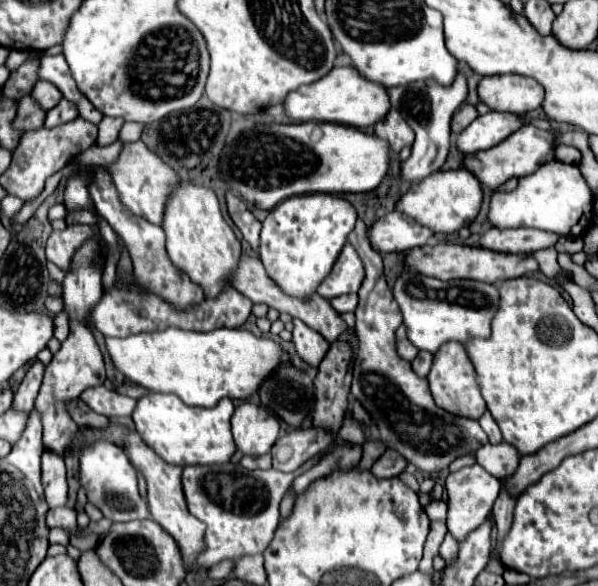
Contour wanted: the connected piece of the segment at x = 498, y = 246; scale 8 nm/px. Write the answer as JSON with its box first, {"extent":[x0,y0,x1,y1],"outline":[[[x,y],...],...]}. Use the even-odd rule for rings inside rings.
{"extent":[480,228,558,254],"outline":[[[490,228],[480,236],[480,244],[488,250],[504,254],[530,254],[542,248],[552,248],[558,242],[558,234],[550,234],[536,228],[514,228],[514,230],[496,230]]]}

